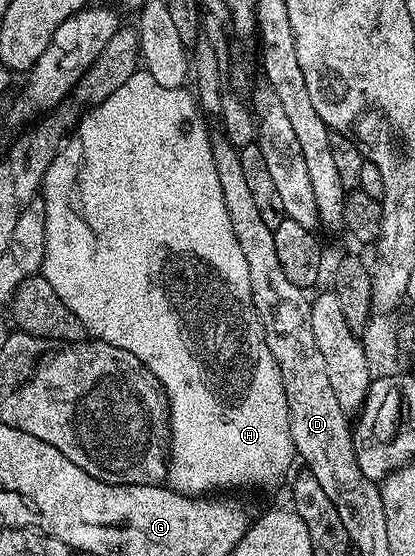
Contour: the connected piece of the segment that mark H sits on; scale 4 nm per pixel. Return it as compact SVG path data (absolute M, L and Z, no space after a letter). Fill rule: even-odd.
M138 71L131 75L131 79L127 79L127 83L123 83L123 87L119 87L117 91L111 95L107 95L102 101L96 102L92 106L93 109L81 122L77 125L77 130L68 137L67 140L58 148L53 162L47 167L45 172L45 180L43 182L43 197L45 193L45 201L43 200L43 208L45 211L45 254L43 255L43 263L40 267L40 272L47 279L47 283L51 283L51 287L55 287L55 295L59 295L59 299L63 299L63 303L67 303L67 307L75 315L75 319L79 319L79 323L84 327L86 334L90 338L107 343L111 347L119 347L120 349L128 349L131 355L135 355L135 359L139 359L139 363L143 363L151 371L151 375L155 375L155 379L159 379L159 383L165 389L165 394L169 400L169 459L167 462L167 485L177 493L187 493L190 495L205 495L210 491L237 491L233 489L241 489L244 485L273 485L285 472L289 469L289 464L295 461L295 450L293 440L291 439L291 431L289 430L289 408L287 407L287 395L283 391L283 379L279 375L279 367L275 363L275 359L271 355L271 351L265 342L265 332L261 326L261 321L257 317L257 312L253 306L251 299L251 275L247 275L247 259L243 256L243 247L239 247L239 239L233 237L231 231L231 215L227 215L227 203L223 203L223 187L219 187L219 175L215 171L215 159L213 158L213 141L209 137L209 129L205 126L206 118L203 116L202 110L199 108L194 94L188 93L188 88L182 87L179 89L168 89L167 87L159 87L159 83L155 83L155 79L151 79L149 74L144 71Z

